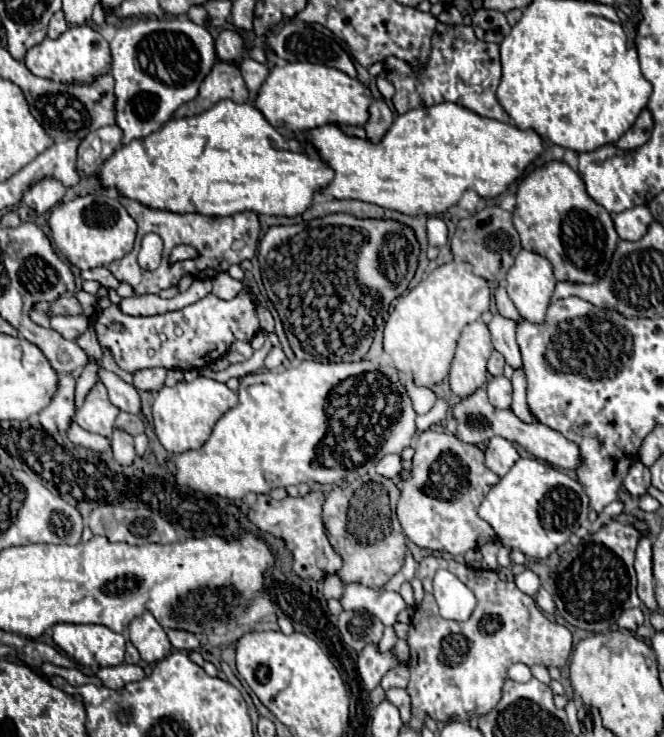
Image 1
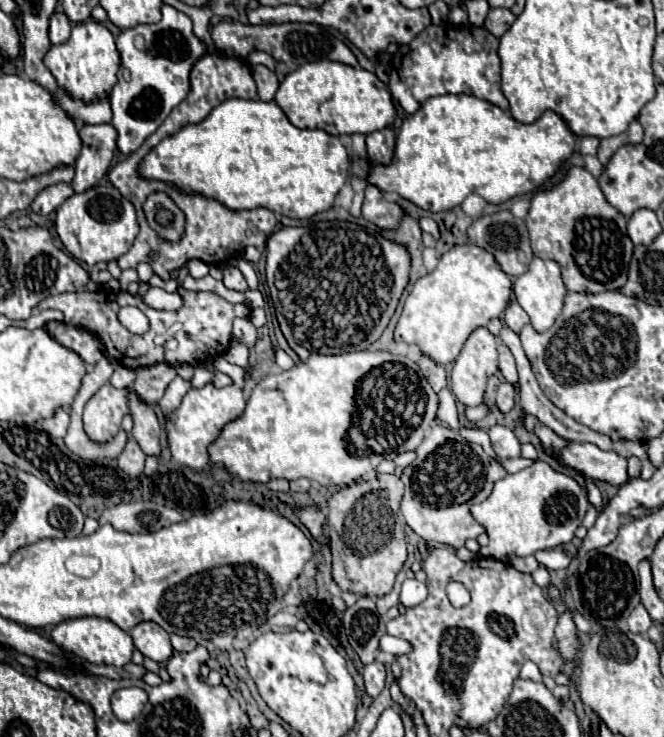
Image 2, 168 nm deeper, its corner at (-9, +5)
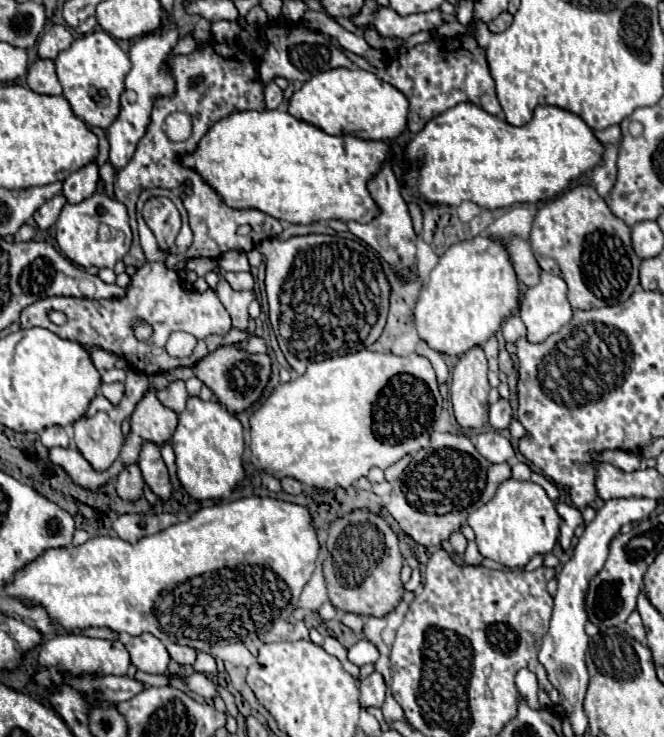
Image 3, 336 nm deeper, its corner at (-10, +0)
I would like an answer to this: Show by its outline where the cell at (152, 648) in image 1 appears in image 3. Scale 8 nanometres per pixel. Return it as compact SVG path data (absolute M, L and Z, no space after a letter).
M142 633L138 637L130 637L126 649L130 651L132 663L144 673L166 673L170 655L162 641L152 633Z

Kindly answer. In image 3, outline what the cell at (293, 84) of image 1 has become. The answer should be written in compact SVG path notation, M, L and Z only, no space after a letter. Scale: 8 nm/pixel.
M328 69L314 75L288 101L288 113L328 135L354 135L360 139L394 139L406 129L408 101L396 87L362 69Z

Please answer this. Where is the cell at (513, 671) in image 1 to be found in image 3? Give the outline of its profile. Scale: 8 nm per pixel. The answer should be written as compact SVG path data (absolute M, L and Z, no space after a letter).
M520 669L516 675L516 687L518 687L520 695L526 697L528 705L540 707L540 703L538 703L538 681L536 681L536 675L532 671Z

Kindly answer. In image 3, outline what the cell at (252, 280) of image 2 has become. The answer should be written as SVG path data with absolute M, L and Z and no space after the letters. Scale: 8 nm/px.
M220 277L216 295L220 297L226 311L230 313L232 327L244 331L248 325L248 305L252 303L252 299L256 299L254 291L232 291L232 287L228 287L228 281L224 277Z

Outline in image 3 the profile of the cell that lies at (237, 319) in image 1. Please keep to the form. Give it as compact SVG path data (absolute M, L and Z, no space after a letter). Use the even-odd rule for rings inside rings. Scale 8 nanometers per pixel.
M145 189L140 194L136 209L138 209L140 245L142 245L142 249L146 253L148 263L134 273L134 277L132 277L132 281L128 285L128 293L122 299L76 299L76 297L48 297L48 299L40 299L40 301L28 305L22 311L20 325L24 329L44 327L44 329L56 333L62 339L72 339L72 341L78 341L82 345L92 345L92 347L100 347L104 351L110 351L110 353L118 355L120 359L124 359L130 369L136 369L138 373L144 373L144 375L166 373L166 371L182 367L182 365L192 367L202 357L208 355L208 347L204 343L204 339L208 335L226 335L230 331L230 315L228 315L228 311L224 309L224 305L220 303L218 295L212 289L208 289L204 293L188 291L188 289L182 287L182 281L180 281L178 273L172 271L172 269L166 269L166 265L164 265L168 255L184 253L190 247L190 243L192 243L192 231L190 231L190 225L188 225L188 213L184 205L182 205L181 198L168 189ZM152 196L168 197L178 208L180 215L182 215L182 229L180 229L180 233L176 237L176 243L169 249L160 249L158 247L158 241L156 241L154 233L148 229L148 225L144 223L142 215L140 215L144 201ZM50 311L62 311L68 317L66 325L62 325L62 327L54 325L50 321L50 317L48 317ZM134 319L144 319L144 321L152 323L154 335L148 339L148 343L142 343L142 341L138 341L132 335L130 323ZM174 331L196 333L198 347L194 349L194 353L190 357L184 357L184 359L170 357L168 353L152 355L152 349L154 347L164 347L166 341L168 341L168 335L174 333Z

